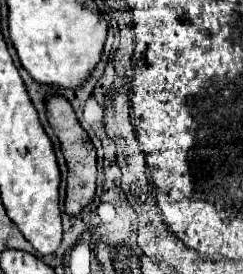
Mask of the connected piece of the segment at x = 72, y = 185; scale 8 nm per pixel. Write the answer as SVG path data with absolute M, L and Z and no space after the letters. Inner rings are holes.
M48 94L46 96L46 112L48 112L48 122L50 122L52 130L60 140L62 154L64 154L66 166L68 166L64 210L70 216L76 216L86 204L92 202L92 196L96 192L96 150L94 150L94 144L90 142L86 130L76 120L76 114L74 114L70 102L62 94Z

